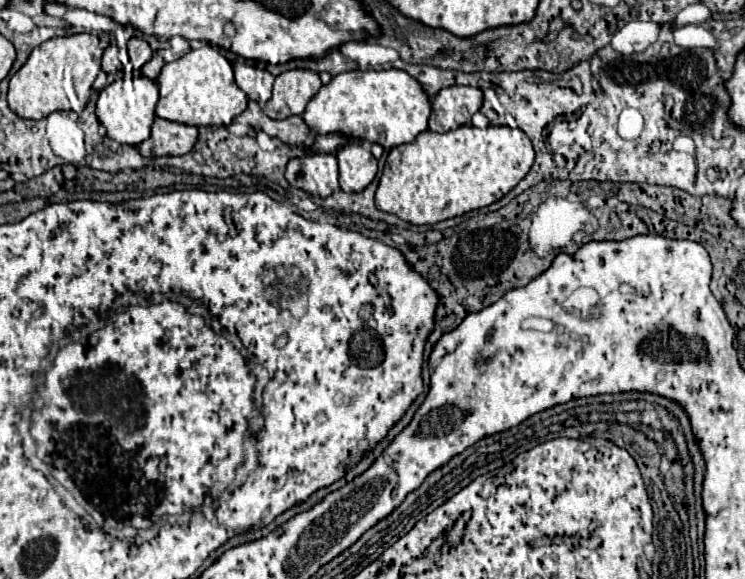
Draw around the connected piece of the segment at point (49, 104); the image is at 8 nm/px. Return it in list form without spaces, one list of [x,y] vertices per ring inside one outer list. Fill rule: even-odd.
[[[96,34],[50,38],[36,46],[26,64],[10,78],[8,104],[20,118],[42,120],[58,111],[82,112],[90,100],[92,84],[100,72],[102,48]]]

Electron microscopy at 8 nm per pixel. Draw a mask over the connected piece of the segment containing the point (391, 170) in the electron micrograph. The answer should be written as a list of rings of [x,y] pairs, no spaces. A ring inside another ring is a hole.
[[[460,126],[444,134],[426,130],[414,142],[390,150],[376,190],[376,206],[410,224],[436,224],[502,200],[532,164],[534,148],[518,128]]]

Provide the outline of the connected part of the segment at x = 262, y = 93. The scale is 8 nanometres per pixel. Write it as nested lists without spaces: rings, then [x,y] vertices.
[[[236,62],[234,64],[234,76],[236,76],[236,84],[246,92],[246,96],[250,100],[258,102],[260,106],[264,106],[270,100],[274,76],[268,70]]]

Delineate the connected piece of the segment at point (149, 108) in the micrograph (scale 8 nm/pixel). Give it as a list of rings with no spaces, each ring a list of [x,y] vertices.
[[[142,75],[134,78],[134,83],[128,84],[124,78],[114,80],[100,92],[100,98],[96,104],[96,116],[98,116],[100,124],[106,128],[106,134],[112,140],[116,140],[120,144],[130,144],[130,146],[138,146],[140,142],[144,142],[150,136],[150,126],[156,118],[154,108],[158,102],[156,82],[152,82]]]

